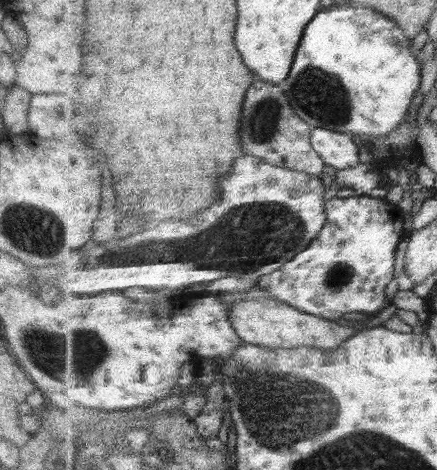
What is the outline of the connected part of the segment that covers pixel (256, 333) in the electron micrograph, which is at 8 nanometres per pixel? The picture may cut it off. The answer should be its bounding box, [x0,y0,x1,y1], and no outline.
[231,297,358,350]

